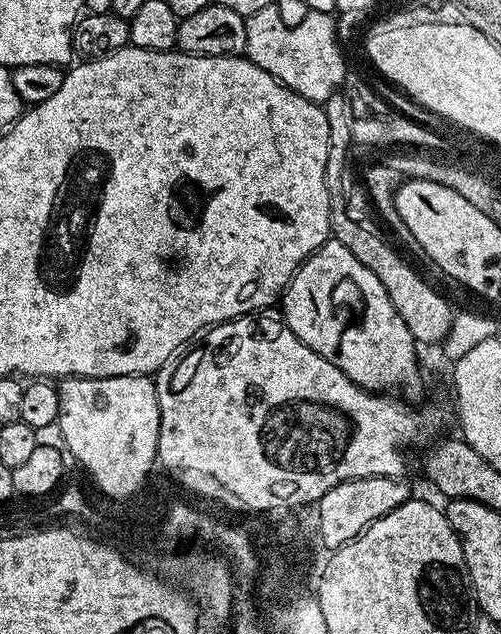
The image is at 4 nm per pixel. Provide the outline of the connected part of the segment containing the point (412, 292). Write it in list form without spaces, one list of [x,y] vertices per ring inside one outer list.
[[[335,93],[328,97],[324,104],[324,110],[328,117],[328,137],[330,148],[328,149],[328,165],[324,165],[324,185],[328,189],[328,201],[330,202],[330,230],[333,238],[360,265],[372,269],[376,277],[380,277],[380,285],[384,285],[384,293],[396,305],[396,313],[404,317],[404,325],[412,333],[412,337],[419,344],[434,343],[441,344],[446,334],[451,329],[451,323],[455,312],[446,304],[446,299],[438,291],[433,291],[380,236],[374,231],[369,231],[362,223],[357,223],[350,216],[350,190],[354,187],[354,175],[350,172],[350,147],[355,146],[352,137],[352,109],[345,94]]]

